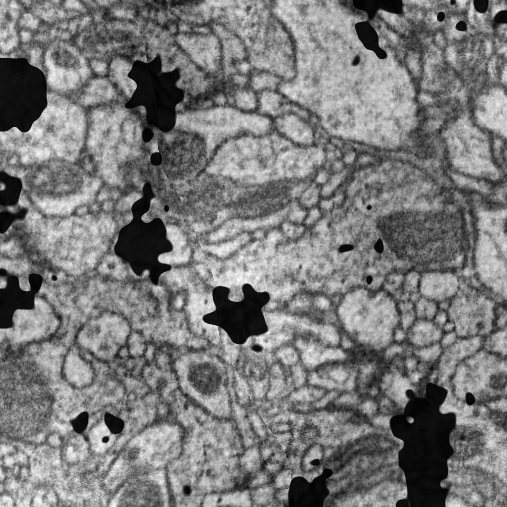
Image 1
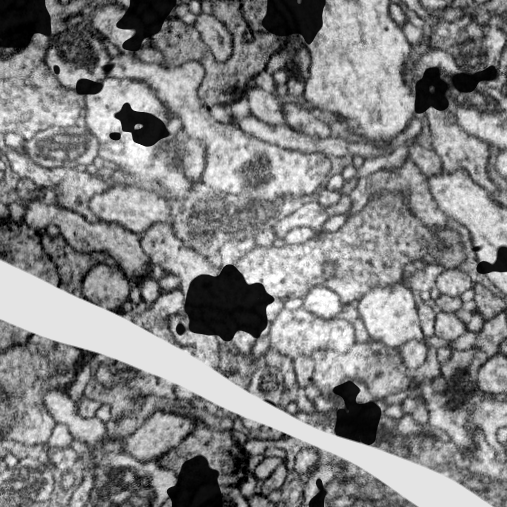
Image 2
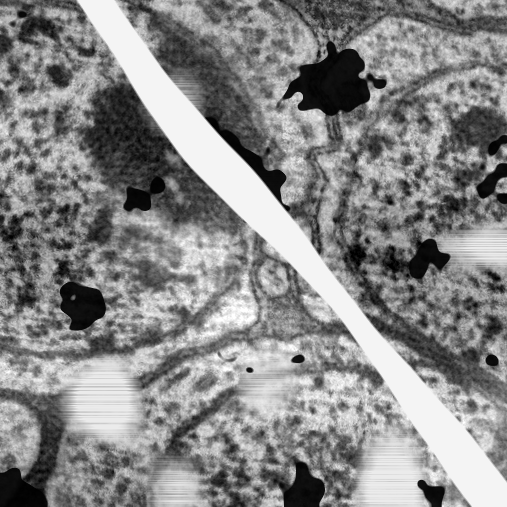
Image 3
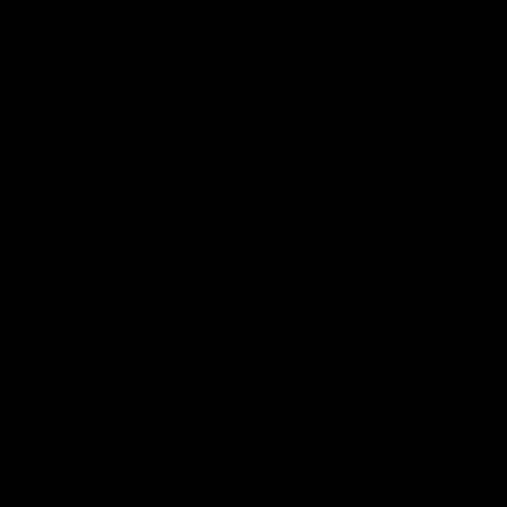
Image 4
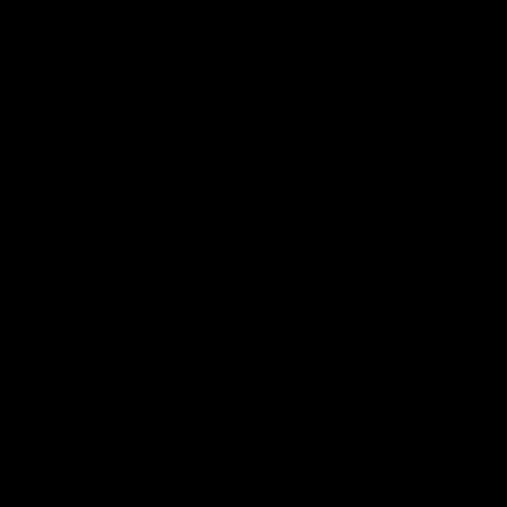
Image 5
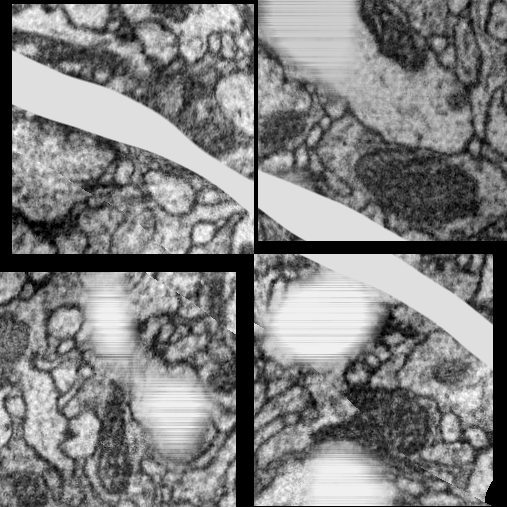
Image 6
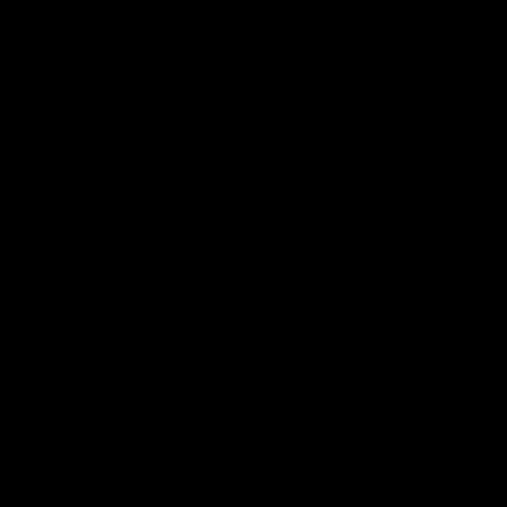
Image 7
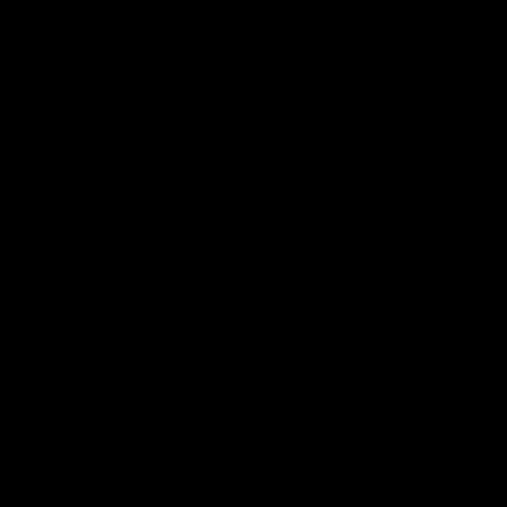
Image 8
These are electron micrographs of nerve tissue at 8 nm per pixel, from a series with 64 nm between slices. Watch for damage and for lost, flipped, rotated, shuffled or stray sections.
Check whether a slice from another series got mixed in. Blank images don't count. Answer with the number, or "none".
3

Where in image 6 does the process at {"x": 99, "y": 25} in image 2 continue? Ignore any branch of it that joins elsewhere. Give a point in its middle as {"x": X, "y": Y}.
{"x": 157, "y": 41}

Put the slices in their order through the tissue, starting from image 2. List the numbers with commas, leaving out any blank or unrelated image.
2, 1, 6

